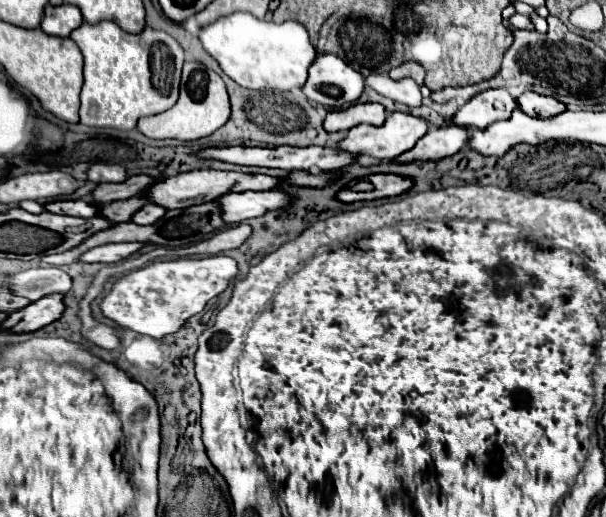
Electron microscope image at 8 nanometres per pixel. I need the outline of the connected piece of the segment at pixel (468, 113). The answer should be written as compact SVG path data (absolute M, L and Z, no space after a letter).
M487 89L469 99L453 117L455 125L487 127L495 121L509 119L517 109L517 99L507 89Z

